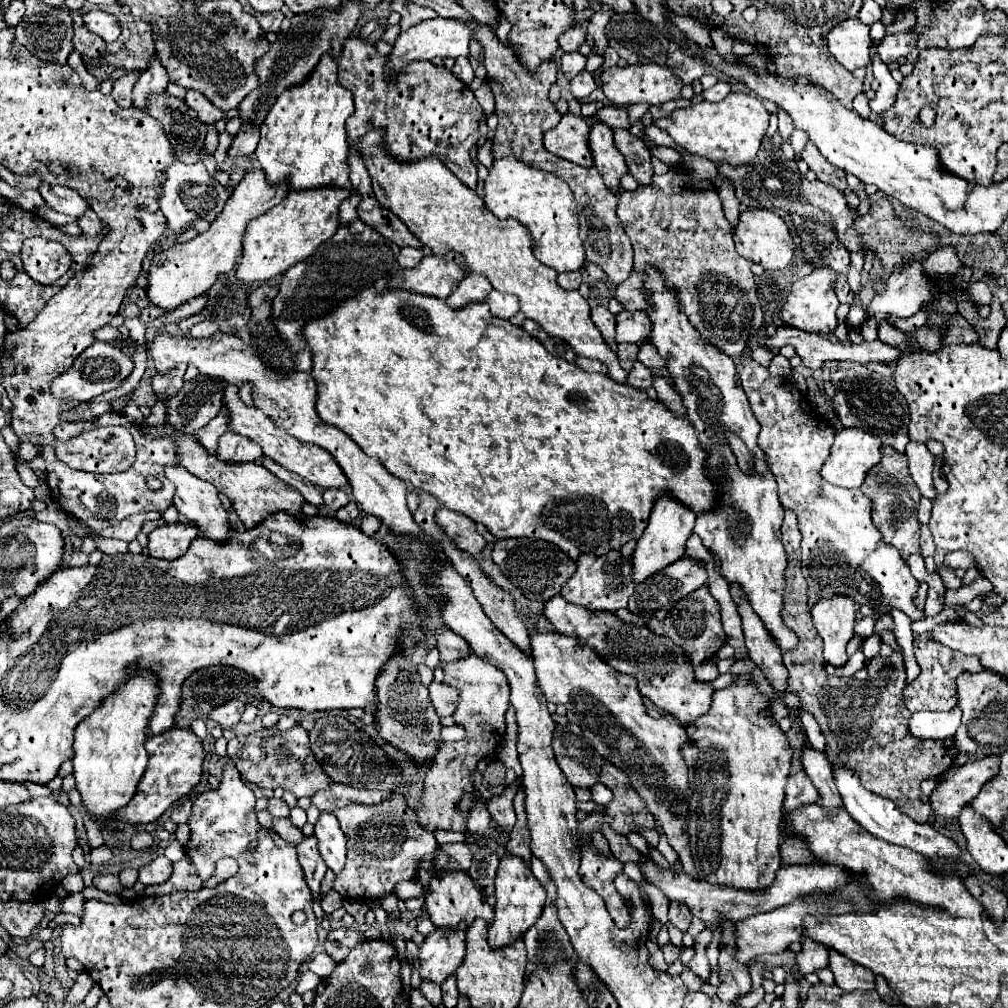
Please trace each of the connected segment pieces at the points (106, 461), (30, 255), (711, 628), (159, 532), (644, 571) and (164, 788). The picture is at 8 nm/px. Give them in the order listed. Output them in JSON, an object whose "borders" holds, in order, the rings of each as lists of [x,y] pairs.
{"borders":[[[[100,427],[94,431],[88,431],[86,435],[78,435],[78,439],[70,443],[54,443],[58,459],[62,459],[66,465],[82,471],[94,471],[94,473],[118,473],[126,471],[134,463],[136,447],[132,441],[132,435],[124,427]]],[[[30,237],[20,251],[24,271],[38,283],[54,283],[70,269],[70,253],[58,241]]],[[[700,587],[698,591],[690,593],[674,609],[668,611],[666,619],[662,619],[662,621],[650,619],[646,623],[646,627],[652,629],[656,635],[670,637],[676,645],[680,645],[686,651],[686,655],[690,657],[690,661],[694,665],[698,665],[698,663],[702,663],[706,659],[712,659],[716,655],[716,651],[726,643],[726,635],[724,635],[722,621],[720,621],[720,605],[710,595],[708,587]]],[[[190,521],[164,523],[148,535],[148,555],[174,561],[186,553],[190,541],[198,535],[198,527]]],[[[670,493],[658,495],[658,499],[654,501],[650,519],[648,519],[648,527],[644,529],[642,537],[636,543],[636,549],[632,553],[634,581],[642,583],[648,575],[652,575],[652,573],[664,569],[666,565],[678,561],[680,557],[684,557],[686,541],[694,531],[694,523],[696,523],[696,513],[692,509],[688,509],[684,503],[674,499],[674,495],[670,495]]],[[[172,727],[162,735],[150,735],[144,747],[148,751],[148,767],[130,803],[118,811],[118,819],[132,825],[156,821],[176,799],[180,799],[182,795],[188,795],[202,777],[204,749],[202,749],[202,741],[194,735],[192,729]]]]}

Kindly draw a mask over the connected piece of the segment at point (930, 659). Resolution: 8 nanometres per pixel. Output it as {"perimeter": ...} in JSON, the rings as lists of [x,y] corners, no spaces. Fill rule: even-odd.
{"perimeter":[[[930,633],[914,635],[914,655],[918,659],[922,673],[918,675],[918,679],[908,683],[904,689],[904,699],[906,699],[906,707],[910,713],[948,711],[948,709],[956,707],[956,703],[958,703],[958,687],[956,687],[958,675],[962,671],[982,671],[984,669],[981,663],[978,663],[978,657],[962,655],[960,651],[954,651],[954,649],[934,641],[930,637]]]}

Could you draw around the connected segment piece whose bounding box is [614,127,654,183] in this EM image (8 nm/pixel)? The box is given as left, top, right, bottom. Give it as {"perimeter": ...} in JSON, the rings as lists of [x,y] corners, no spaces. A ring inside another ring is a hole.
{"perimeter":[[[614,127],[614,143],[618,151],[626,157],[628,169],[638,183],[650,183],[652,165],[650,165],[650,149],[640,141],[640,137],[632,135],[628,129]]]}

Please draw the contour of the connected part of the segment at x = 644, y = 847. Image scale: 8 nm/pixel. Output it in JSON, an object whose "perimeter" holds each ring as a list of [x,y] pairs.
{"perimeter":[[[630,833],[628,834],[627,840],[634,848],[637,848],[642,855],[646,855],[647,857],[649,856],[649,848],[645,838],[642,835],[638,833]]]}

